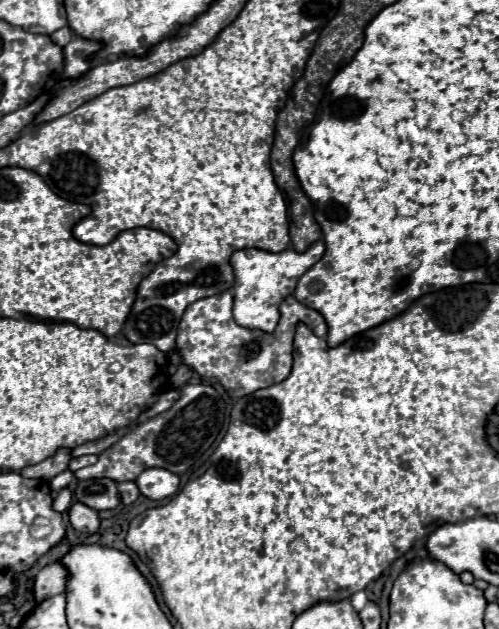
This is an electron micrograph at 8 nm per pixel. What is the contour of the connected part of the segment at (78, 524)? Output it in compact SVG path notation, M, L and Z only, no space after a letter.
M73 503L69 509L69 521L71 527L83 535L93 535L99 529L99 515L95 509L83 505L83 503Z

